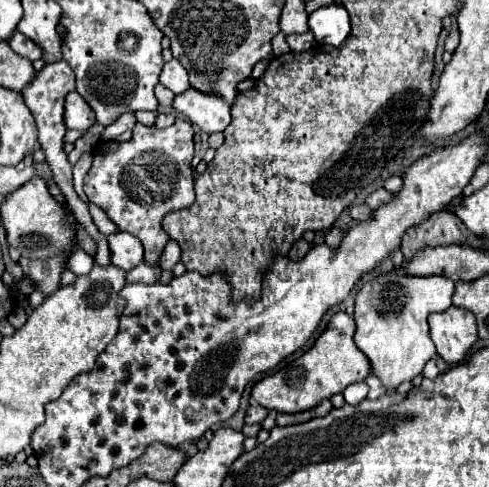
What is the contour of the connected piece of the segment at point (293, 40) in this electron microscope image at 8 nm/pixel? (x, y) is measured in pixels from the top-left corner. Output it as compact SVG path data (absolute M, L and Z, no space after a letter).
M303 32L303 34L289 34L287 36L287 44L293 52L305 52L311 50L315 46L315 38L313 32Z

